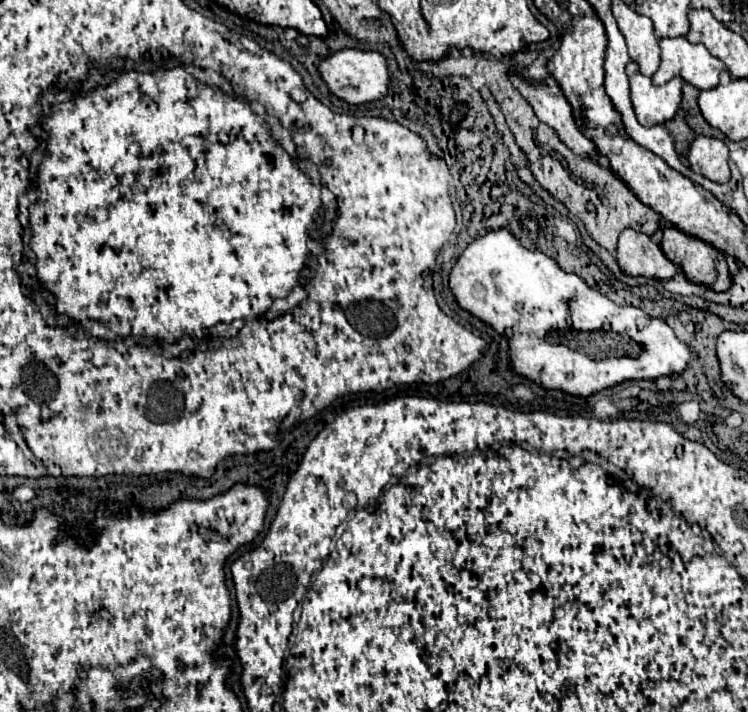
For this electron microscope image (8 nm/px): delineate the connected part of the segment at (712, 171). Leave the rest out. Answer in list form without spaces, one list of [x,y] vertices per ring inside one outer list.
[[[696,136],[688,152],[690,168],[712,182],[728,182],[730,168],[728,168],[728,148],[718,138]]]

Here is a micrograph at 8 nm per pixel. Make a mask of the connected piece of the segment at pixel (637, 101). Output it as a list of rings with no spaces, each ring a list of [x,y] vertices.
[[[628,62],[626,74],[630,80],[630,100],[642,126],[656,126],[674,118],[682,98],[682,78],[676,76],[664,86],[654,86],[648,76],[640,74],[636,62]]]

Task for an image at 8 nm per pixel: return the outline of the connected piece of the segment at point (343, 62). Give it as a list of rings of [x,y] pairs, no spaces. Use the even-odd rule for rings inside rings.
[[[338,50],[318,64],[320,78],[326,82],[328,90],[348,104],[364,104],[372,100],[380,100],[386,94],[388,86],[388,68],[386,60],[378,52],[362,52],[362,50]]]

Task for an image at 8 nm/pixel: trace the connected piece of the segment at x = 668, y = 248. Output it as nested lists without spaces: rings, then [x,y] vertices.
[[[664,228],[664,238],[662,238],[662,252],[664,256],[678,264],[678,268],[684,272],[686,280],[692,282],[692,284],[700,284],[700,286],[706,286],[714,292],[726,292],[730,286],[732,286],[732,274],[728,272],[728,266],[726,266],[726,260],[724,260],[724,254],[718,252],[716,248],[712,248],[710,244],[698,240],[698,238],[692,238],[692,236],[686,236],[684,232],[676,230],[676,228]]]

